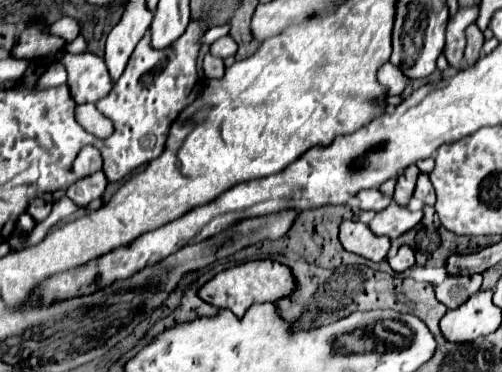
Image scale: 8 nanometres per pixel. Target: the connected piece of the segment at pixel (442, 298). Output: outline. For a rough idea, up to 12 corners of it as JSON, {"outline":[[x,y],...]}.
{"outline":[[482,275],[446,277],[436,299],[454,309],[478,293]]}

